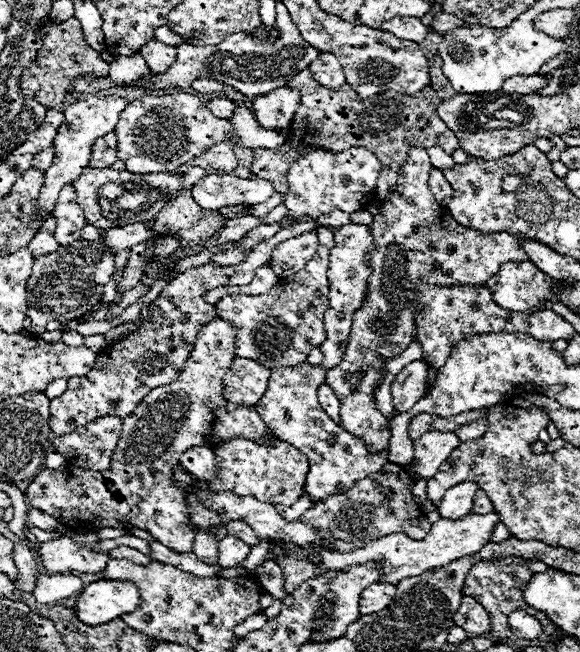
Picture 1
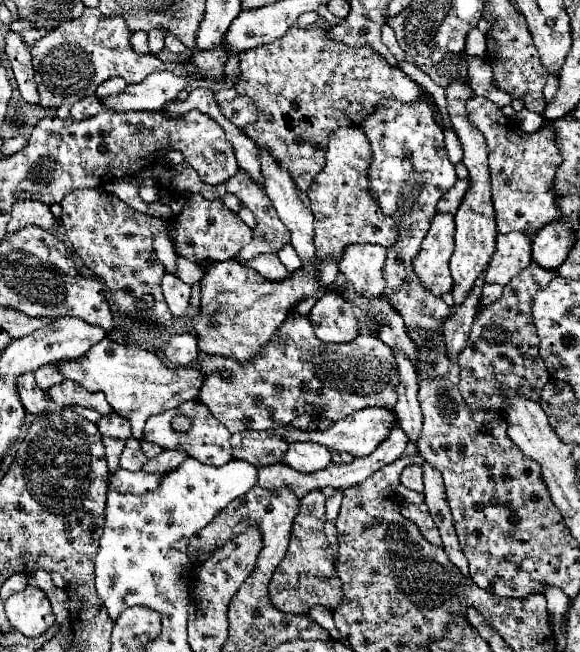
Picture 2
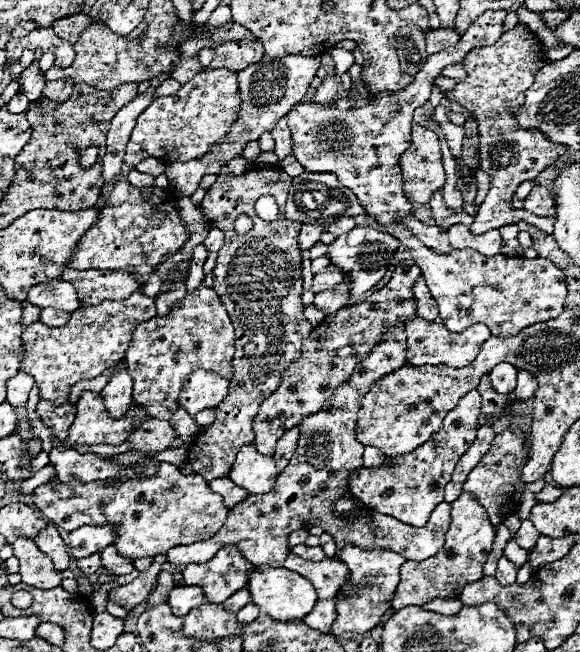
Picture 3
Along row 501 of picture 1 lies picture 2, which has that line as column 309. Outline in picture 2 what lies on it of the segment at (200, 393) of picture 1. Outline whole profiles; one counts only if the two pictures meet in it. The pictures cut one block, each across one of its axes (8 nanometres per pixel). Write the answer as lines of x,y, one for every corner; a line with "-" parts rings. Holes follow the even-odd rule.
290,26
290,30
282,38
254,50
244,50
242,54
238,54
238,58
240,74
234,80
234,88
238,90
238,94
254,98
260,110
258,120
254,124
248,124
244,132
256,142
256,146
268,142
274,156
286,170
290,170
294,182
304,192
326,162
326,142
334,130
342,126
360,126
360,122
382,98
414,102
422,96
418,84
402,70
390,66
380,54
374,54
374,50
368,50
368,46
346,46
334,42
332,38
328,38
326,28

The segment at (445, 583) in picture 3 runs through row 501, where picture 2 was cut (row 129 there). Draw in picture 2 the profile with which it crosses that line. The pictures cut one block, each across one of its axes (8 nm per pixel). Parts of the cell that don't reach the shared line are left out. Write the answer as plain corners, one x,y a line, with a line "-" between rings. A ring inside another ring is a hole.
460,80
452,82
446,88
446,98
448,98
448,114
452,120
452,126
462,142
464,148
464,158
462,162
466,164
468,172
470,172
470,180
472,186
466,192
466,198
462,200
458,212
456,212
456,248
452,254
452,278
454,278
454,288
452,288
452,296
454,296
454,308
458,308
468,292
472,290
476,278
484,272
484,268
490,264
490,258
496,250
496,222
494,222
494,208
492,208
492,200
490,200
490,174
488,174
488,146
484,142
482,132
478,132
474,126
470,126
468,118
466,118
466,100
472,96
472,88

